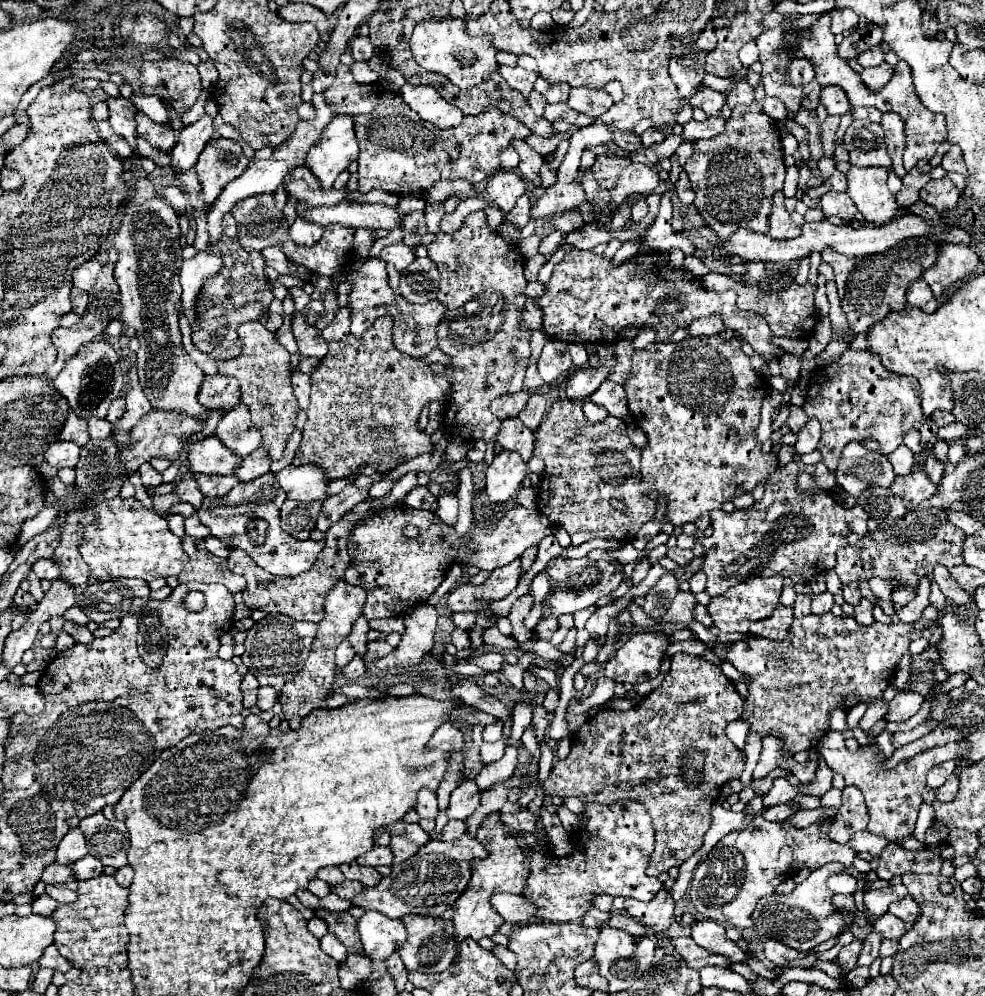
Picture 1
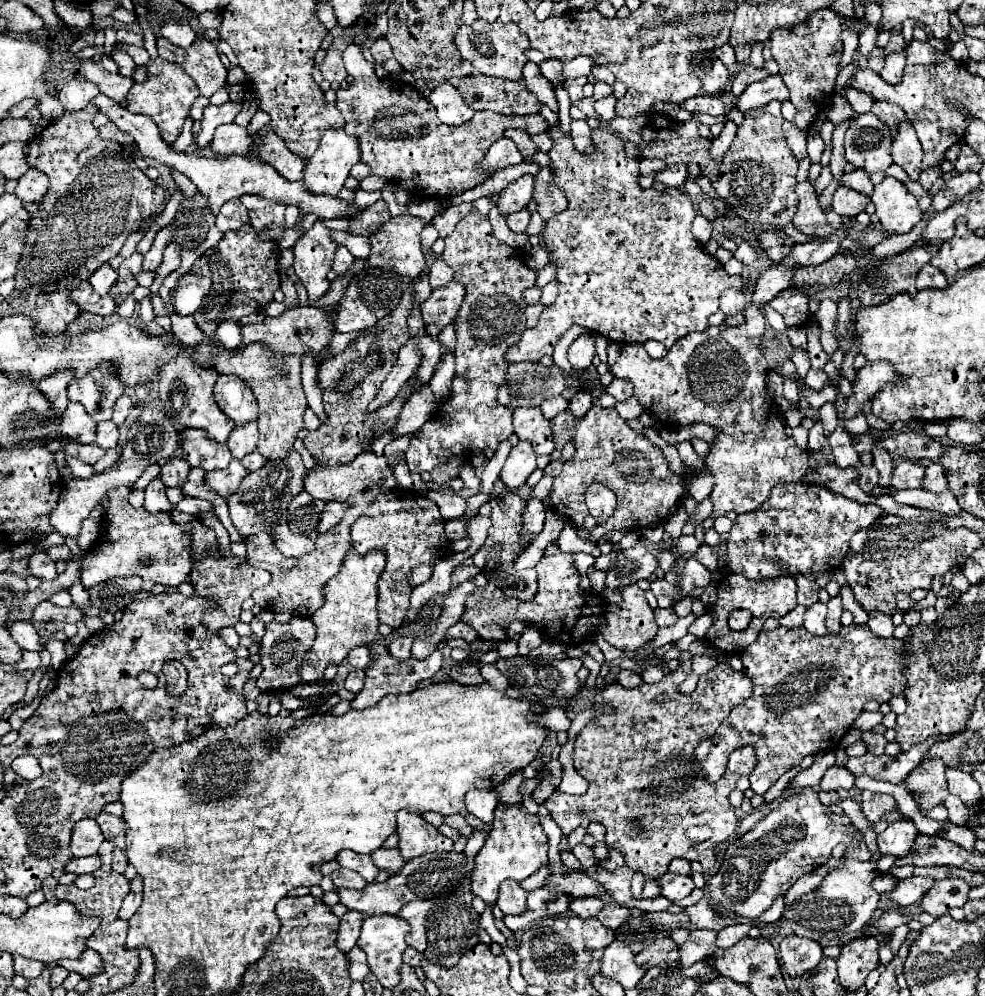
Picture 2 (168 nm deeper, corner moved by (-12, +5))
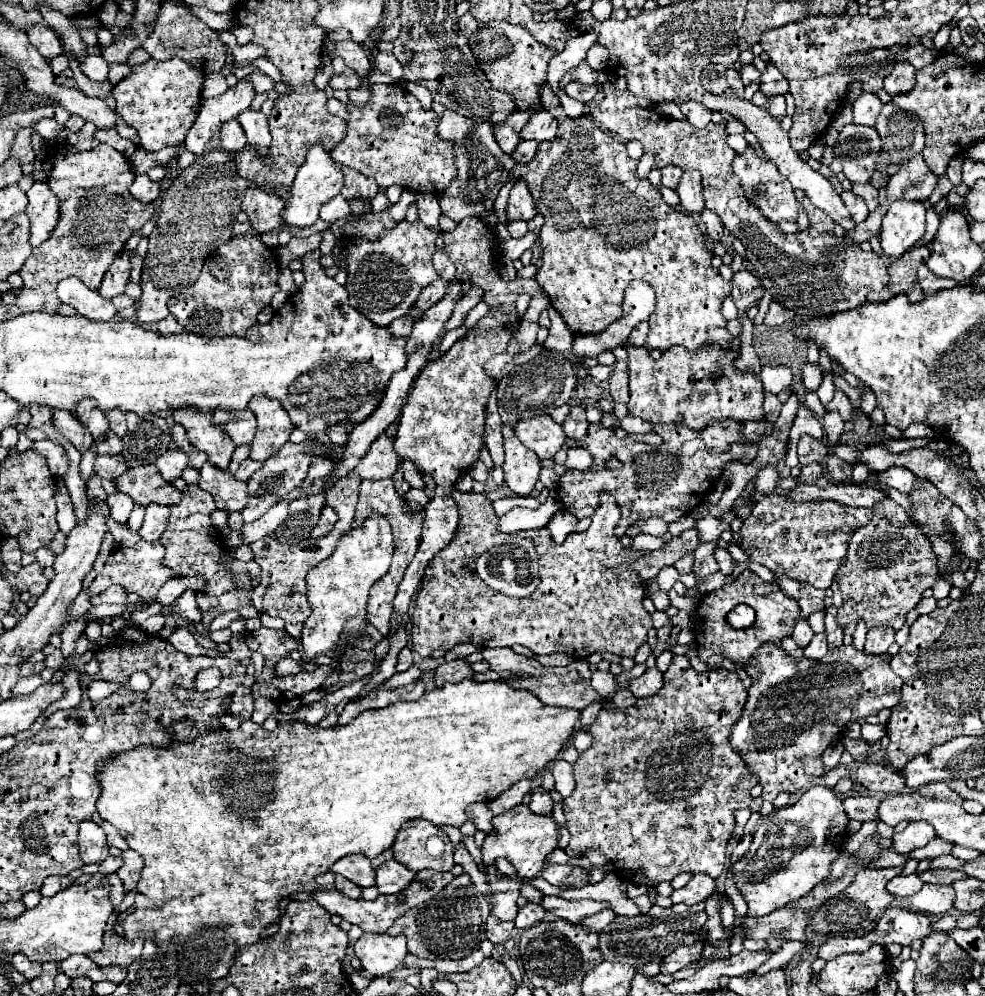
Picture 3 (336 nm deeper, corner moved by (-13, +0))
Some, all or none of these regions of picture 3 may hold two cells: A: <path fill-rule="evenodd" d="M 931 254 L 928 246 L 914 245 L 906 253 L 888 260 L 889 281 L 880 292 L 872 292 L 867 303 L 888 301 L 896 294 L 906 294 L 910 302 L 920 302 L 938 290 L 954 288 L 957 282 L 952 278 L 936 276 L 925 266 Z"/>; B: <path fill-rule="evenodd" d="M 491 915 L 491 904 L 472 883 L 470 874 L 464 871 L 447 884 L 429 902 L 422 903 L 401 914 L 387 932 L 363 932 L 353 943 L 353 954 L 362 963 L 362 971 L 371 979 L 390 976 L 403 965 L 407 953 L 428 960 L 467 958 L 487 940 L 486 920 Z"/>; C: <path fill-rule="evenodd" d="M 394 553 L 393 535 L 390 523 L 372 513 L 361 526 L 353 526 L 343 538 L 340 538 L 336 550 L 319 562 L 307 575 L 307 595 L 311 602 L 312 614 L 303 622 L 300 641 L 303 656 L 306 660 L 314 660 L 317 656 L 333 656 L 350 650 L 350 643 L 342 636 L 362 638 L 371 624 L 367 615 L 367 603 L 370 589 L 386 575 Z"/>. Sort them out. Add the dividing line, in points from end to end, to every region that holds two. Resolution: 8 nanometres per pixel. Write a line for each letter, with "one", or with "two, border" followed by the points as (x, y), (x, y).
A: two, border (924, 264), (922, 263), (916, 269), (916, 278), (925, 296)
B: two, border (386, 932), (392, 935), (401, 933), (406, 939), (408, 952)
C: one

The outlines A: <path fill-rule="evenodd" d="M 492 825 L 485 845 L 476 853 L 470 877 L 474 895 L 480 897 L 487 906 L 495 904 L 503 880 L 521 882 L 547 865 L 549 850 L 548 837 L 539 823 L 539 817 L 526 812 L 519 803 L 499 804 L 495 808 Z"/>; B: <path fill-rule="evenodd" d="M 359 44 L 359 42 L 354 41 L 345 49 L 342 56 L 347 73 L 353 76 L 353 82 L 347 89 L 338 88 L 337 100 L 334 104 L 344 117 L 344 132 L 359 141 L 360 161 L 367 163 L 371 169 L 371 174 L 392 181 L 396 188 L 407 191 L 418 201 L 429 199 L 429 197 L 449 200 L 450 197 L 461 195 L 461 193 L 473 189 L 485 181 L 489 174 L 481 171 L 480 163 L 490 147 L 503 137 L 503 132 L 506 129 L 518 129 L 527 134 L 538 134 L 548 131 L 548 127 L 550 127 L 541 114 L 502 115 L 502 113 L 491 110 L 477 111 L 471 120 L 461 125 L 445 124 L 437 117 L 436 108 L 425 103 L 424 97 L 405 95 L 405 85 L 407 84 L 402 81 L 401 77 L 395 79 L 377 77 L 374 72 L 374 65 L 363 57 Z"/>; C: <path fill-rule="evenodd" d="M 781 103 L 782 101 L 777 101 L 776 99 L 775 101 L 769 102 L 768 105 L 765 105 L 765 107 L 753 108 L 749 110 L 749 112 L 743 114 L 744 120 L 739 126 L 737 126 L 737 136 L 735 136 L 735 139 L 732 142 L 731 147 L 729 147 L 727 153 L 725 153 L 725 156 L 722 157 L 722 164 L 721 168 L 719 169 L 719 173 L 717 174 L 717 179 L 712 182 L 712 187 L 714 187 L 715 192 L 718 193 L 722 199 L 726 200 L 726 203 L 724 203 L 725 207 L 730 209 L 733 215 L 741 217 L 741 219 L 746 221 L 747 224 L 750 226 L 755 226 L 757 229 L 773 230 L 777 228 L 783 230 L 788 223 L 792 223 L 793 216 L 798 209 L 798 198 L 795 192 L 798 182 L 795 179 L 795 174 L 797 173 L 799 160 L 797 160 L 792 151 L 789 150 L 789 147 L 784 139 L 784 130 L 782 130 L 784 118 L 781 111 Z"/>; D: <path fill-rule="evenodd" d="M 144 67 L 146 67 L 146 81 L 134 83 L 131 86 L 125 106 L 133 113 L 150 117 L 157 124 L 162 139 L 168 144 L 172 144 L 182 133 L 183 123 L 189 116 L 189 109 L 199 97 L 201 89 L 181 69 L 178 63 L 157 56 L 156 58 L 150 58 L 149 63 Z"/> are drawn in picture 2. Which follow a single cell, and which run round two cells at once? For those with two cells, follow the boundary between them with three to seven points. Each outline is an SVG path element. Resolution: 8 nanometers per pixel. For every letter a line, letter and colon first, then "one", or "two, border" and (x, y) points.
A: one
B: one
C: one
D: one

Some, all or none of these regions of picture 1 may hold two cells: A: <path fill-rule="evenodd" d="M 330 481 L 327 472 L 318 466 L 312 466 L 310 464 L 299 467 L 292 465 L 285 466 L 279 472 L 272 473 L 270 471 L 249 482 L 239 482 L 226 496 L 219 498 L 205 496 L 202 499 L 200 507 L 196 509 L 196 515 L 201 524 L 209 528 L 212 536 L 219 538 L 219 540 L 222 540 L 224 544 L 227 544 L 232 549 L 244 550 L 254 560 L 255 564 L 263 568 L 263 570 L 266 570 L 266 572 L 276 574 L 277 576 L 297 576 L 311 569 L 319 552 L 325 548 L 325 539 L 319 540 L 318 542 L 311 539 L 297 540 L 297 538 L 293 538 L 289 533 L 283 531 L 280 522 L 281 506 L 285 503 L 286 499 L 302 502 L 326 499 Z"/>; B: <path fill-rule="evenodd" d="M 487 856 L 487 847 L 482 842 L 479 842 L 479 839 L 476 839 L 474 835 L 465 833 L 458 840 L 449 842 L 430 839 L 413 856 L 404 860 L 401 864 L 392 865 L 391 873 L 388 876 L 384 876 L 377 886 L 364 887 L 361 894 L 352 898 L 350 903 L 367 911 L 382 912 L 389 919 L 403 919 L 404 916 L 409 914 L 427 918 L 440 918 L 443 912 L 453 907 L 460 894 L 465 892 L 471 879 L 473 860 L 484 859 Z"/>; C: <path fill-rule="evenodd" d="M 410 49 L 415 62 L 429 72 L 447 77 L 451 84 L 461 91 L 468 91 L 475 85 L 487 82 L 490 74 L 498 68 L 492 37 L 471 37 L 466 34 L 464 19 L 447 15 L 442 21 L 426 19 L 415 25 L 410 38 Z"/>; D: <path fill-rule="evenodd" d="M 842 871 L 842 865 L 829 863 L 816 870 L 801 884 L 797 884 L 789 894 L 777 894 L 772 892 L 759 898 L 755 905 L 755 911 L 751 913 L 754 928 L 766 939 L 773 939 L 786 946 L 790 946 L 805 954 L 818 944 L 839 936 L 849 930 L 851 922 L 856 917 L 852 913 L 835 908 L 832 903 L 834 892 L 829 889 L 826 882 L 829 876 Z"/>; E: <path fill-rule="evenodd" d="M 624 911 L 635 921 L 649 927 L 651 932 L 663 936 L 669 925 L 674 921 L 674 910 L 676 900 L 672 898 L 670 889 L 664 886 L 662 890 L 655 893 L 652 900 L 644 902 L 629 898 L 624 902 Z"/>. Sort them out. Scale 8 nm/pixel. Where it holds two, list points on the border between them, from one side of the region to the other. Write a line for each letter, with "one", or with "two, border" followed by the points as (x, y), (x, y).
A: two, border (274, 473), (273, 477), (287, 498)
B: one
C: one
D: one
E: one

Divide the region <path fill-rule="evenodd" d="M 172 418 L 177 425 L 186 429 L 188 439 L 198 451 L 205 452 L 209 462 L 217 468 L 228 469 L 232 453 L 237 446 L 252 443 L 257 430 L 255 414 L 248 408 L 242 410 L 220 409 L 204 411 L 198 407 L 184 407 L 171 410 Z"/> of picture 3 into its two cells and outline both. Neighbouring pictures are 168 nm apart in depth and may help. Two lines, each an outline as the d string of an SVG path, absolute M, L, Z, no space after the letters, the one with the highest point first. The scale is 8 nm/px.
M189 406L171 410L171 415L177 425L186 429L193 446L207 454L210 463L217 468L228 469L236 446L223 425L213 422L213 411L207 412Z
M248 408L242 410L220 409L213 411L213 422L222 424L234 445L252 443L257 430L255 414Z

